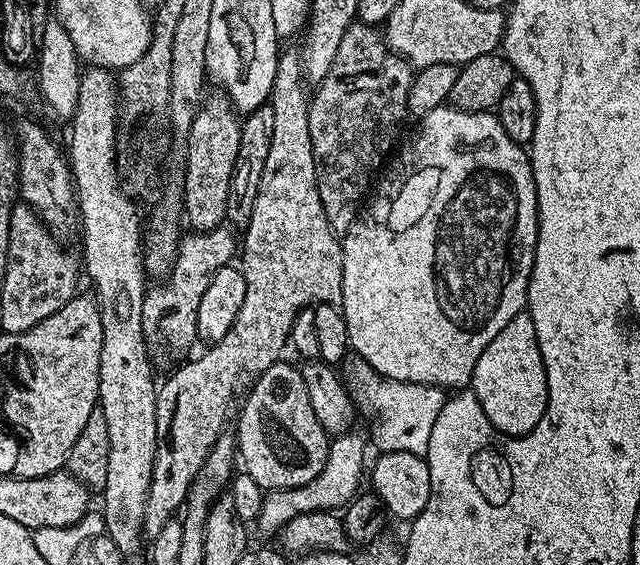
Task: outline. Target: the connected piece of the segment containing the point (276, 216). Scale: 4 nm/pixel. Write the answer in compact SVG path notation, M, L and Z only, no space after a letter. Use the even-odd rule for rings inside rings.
M287 46L280 52L278 63L277 63L277 74L274 76L274 83L273 87L271 88L271 95L269 98L269 104L273 107L273 136L272 136L272 142L269 145L269 152L268 152L268 158L265 159L265 170L262 171L261 175L261 186L258 187L258 193L257 193L257 200L253 205L253 213L250 216L250 221L247 224L247 226L244 226L243 233L245 233L244 237L241 237L241 250L239 253L239 268L242 271L242 277L245 279L246 287L245 287L245 298L244 301L241 303L241 311L237 311L237 319L233 319L233 327L229 327L229 331L225 331L225 339L221 339L220 341L214 342L210 347L204 348L207 349L204 351L203 354L200 355L200 357L195 357L192 359L192 361L187 361L184 363L183 366L180 367L179 370L176 371L175 374L172 375L171 378L168 379L167 382L160 384L158 386L156 395L155 395L155 402L157 403L157 451L155 452L155 458L153 459L153 475L151 476L151 482L149 483L149 499L145 503L145 519L143 520L143 531L144 534L147 535L154 535L157 534L159 531L162 529L162 525L165 523L169 523L170 521L173 520L173 518L180 512L181 506L186 502L187 500L187 493L190 492L191 486L195 482L195 477L198 475L202 465L206 461L206 457L210 453L210 449L214 447L215 442L219 439L219 437L224 434L225 427L223 427L223 424L226 423L227 421L227 412L230 411L231 409L231 400L234 399L235 397L235 392L238 391L239 389L239 384L242 383L243 381L243 373L251 373L250 375L258 375L260 373L264 373L271 365L276 364L280 360L279 357L279 352L282 351L283 345L285 349L285 342L290 338L291 336L291 328L293 327L293 319L298 315L302 309L306 309L308 307L314 306L316 304L330 304L330 305L338 305L340 306L343 302L343 289L344 289L344 253L343 253L343 247L342 247L342 242L340 241L340 238L338 237L338 234L336 234L334 231L332 231L331 224L328 221L328 216L325 215L325 209L324 209L324 204L321 203L320 199L320 192L317 191L317 183L316 183L316 165L315 165L315 156L312 154L312 139L311 136L309 135L309 119L308 119L308 111L310 109L310 98L309 98L309 93L306 93L305 87L307 87L305 78L303 75L303 64L302 64L302 54L300 53L300 50L295 46L287 48Z

